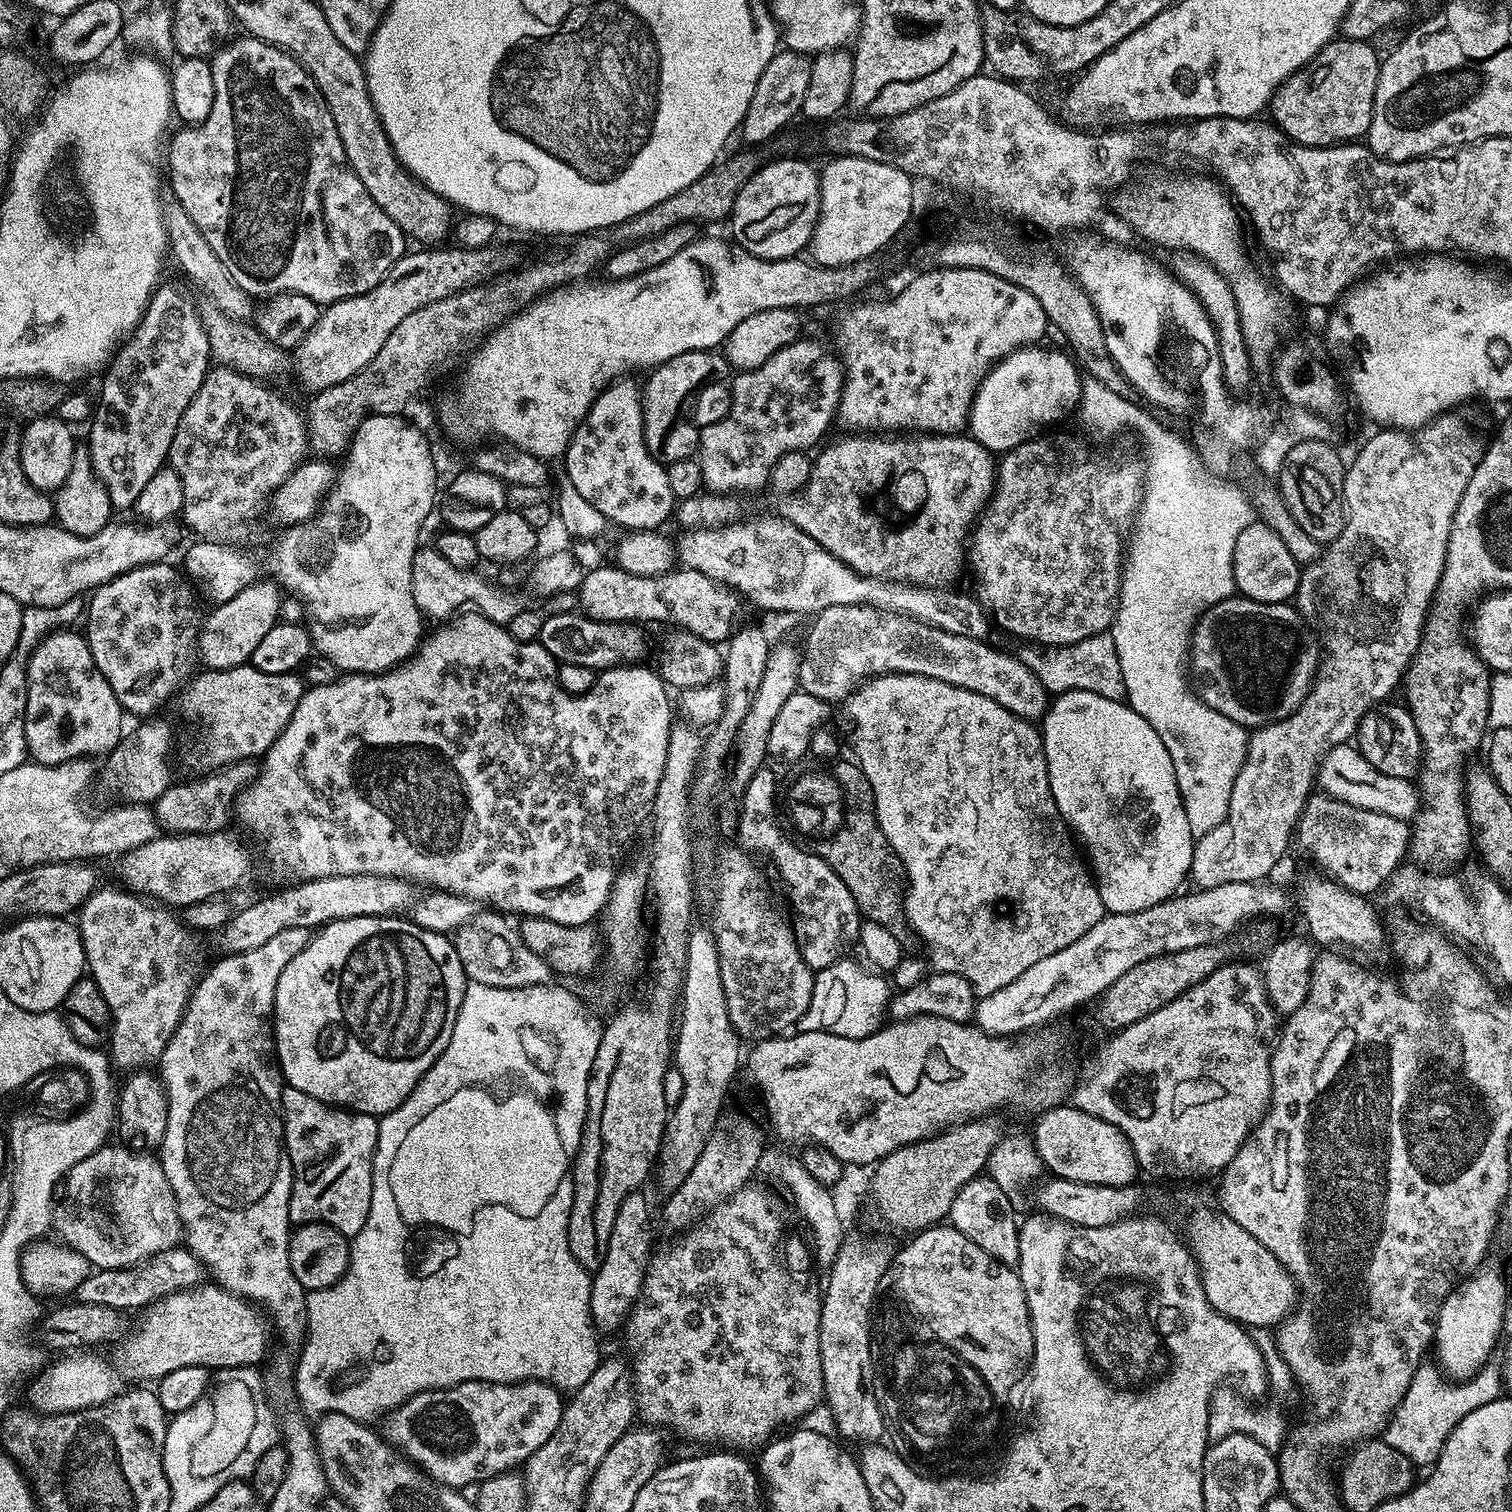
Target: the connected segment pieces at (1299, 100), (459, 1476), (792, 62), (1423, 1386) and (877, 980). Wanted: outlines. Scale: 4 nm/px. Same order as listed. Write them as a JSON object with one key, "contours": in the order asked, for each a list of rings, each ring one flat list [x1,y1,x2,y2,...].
{"contours":[[[1331,40,1305,68,1298,69,1289,80,1282,82,1272,96,1270,113,1276,119,1275,127,1291,143,1311,148,1333,148,1336,144,1356,142,1367,137,1382,63,1381,57,1376,55,1377,49,1367,40]],[[481,1380,462,1382,453,1388,436,1388,432,1392,419,1392,417,1396,411,1396,402,1407,396,1409,387,1419,389,1422,386,1436,417,1468,426,1470,427,1475,431,1476,433,1480,438,1481,440,1484,445,1484,448,1488,464,1490,467,1489,467,1484,472,1484,471,1486,479,1485,481,1480,488,1480,491,1476,497,1476,503,1472,515,1469,529,1460,534,1454,534,1450,541,1448,550,1438,550,1434,554,1434,554,1430,558,1430,558,1422,562,1418,566,1403,565,1397,562,1398,560,1396,563,1396,561,1389,554,1387,552,1384,545,1384,542,1380,522,1380,515,1384,491,1384]],[[787,50,777,51,770,62,766,62,766,70,762,70,762,78,758,78,758,87,754,90,754,98,750,98,750,106,746,106,746,118,740,123,738,129,739,139,744,139,743,143,748,146,758,144,767,144,773,136,779,132,785,131,788,124,797,115,801,115,806,98,806,86,810,86,810,70,806,66,806,60,803,55]],[[1425,1362,1420,1365,1410,1382,1410,1388,1392,1411,1382,1433,1386,1443,1394,1446,1398,1454,1406,1454,1406,1458,1410,1458,1416,1466,1435,1465,1442,1446,1446,1446,1446,1438,1450,1438,1454,1426,1458,1426,1458,1422,1462,1422,1462,1418,1466,1418,1470,1410,1478,1410,1478,1406,1486,1406,1486,1402,1499,1400,1502,1395,1499,1367,1484,1366,1475,1374,1459,1382,1453,1382,1435,1363,1433,1364]],[[845,958,815,973,816,981,810,1006,806,1006,806,1014,802,1014,798,1025,799,1031,829,1032,855,1040,866,1038,876,1031,881,1023,880,1015,885,1015,889,1004,890,991,888,992,888,984,884,981,887,979,881,973,869,970,859,959,857,960]]]}

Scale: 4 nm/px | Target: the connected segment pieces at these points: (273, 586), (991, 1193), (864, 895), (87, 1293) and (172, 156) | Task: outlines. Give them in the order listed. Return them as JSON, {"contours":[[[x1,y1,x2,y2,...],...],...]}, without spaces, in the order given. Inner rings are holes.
{"contours":[[[275,579,260,580,250,582,238,594,234,594,234,598,230,598,230,602,215,605,211,610,212,613,203,617,200,626,200,643,198,645,198,656,201,661,204,660,209,669,219,670,222,668,237,668,239,664,247,664,251,661,254,649,258,647,258,642,262,642,262,638,274,625,281,619,280,606,282,603,282,588]],[[990,1178,971,1180,966,1182,966,1186,962,1186,962,1190,958,1190,958,1198,954,1198,954,1206,950,1206,948,1211,947,1223,951,1227,957,1228,966,1238,970,1238,970,1242,974,1242,974,1246,986,1250,986,1254,990,1254,990,1258,1009,1266,1019,1265,1018,1234,1020,1233,1020,1224,1018,1216,1016,1220,1016,1208,1012,1205,1012,1200,1013,1197,1009,1193,1003,1192,998,1186,998,1182,994,1182]],[[849,762,844,773,839,773,840,787,844,790,846,801,846,829,840,834,840,839,846,844,832,844,831,839,821,839,814,848,815,855,828,862,830,870,846,882,846,890,854,898,861,917,864,920,873,920,882,926,895,929,896,916,901,915,902,884,896,881,898,876,898,861,892,849,884,842,880,834,880,827,876,821,876,809,872,806,872,787,866,782,866,774,862,774,859,764],[848,828,848,830,847,830]],[[177,1246,145,1261,134,1268,101,1268,93,1271,81,1285,75,1288,74,1296,81,1304,114,1306,121,1310,143,1310,176,1292,187,1292,190,1288,205,1283,206,1267,187,1246]],[[255,38,235,39,222,48,215,56,211,57,212,73,214,74,214,106,210,106,210,118,202,122,198,127,188,126,176,137,171,137,166,148,166,164,168,160,168,176,172,179,171,195,190,214,190,222,202,230,202,238,210,242,210,250,218,254,230,270,230,278,242,286,249,296,253,298,271,298,281,296,283,292,302,294,310,298,315,304,327,306,335,300,345,300,358,294,366,294,399,262,405,255,406,237,404,231,390,218,386,218,382,206,366,194,366,186,358,182,358,174,349,166,346,158,346,150,342,150,342,138,338,138,338,126,334,126,334,118,330,118,330,110,318,90,318,86,310,78,310,74,289,52,283,52,281,48,275,48,273,44,264,44]]]}

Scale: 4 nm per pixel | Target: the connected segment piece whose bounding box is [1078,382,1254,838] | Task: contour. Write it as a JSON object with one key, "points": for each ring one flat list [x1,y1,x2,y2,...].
{"points":[[1095,382,1085,383,1080,390,1078,412,1079,415,1084,415,1084,420,1090,427,1102,428,1104,430,1124,427,1133,428,1144,439,1148,448,1148,456,1146,455,1146,485,1140,510,1134,521,1134,531,1130,536,1130,545,1126,550,1126,563,1122,569,1122,581,1120,584,1120,598,1116,606,1116,618,1112,621,1110,633,1113,636,1114,649,1117,651,1118,663,1121,666,1122,681,1125,683,1126,702,1134,711,1142,714,1142,718,1146,718,1146,722,1150,722,1150,726,1154,726,1154,730,1158,730,1158,738,1162,738,1166,750,1170,750,1170,762,1174,762,1174,774,1176,775,1178,790,1180,791,1180,797,1186,810,1186,822,1190,822,1190,830,1193,837,1199,838,1210,830,1214,830,1214,826,1218,826,1226,818,1228,807,1230,806,1230,794,1234,790,1234,782,1242,770,1244,759,1248,753,1250,732,1249,729,1243,728,1238,722,1226,718,1226,714,1218,714,1218,710,1211,708,1194,691,1193,685,1192,688,1188,685,1188,680,1184,677,1184,668,1186,672,1186,655,1190,650,1190,637,1198,619,1198,614,1203,613,1205,608,1213,608,1219,600,1229,600,1231,596,1237,595,1236,583,1234,582,1234,542,1238,542,1238,534,1242,534,1242,530,1246,530,1246,526,1250,526,1254,522,1254,504,1244,504,1244,501,1250,497,1247,491,1226,484,1218,484,1210,480,1212,478,1202,469,1201,464,1199,466,1196,462,1196,456,1192,453,1191,446,1178,433,1171,432,1162,421,1155,420,1147,412,1147,410,1149,411,1147,407,1144,408,1139,408,1132,401,1132,398,1120,396,1114,390,1110,390,1106,386]]}

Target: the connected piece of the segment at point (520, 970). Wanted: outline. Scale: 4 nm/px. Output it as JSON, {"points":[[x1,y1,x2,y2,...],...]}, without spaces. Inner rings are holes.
{"points":[[496,910,477,911,470,922,466,922,454,933,458,958,462,958,464,974,474,984,498,986,499,988,529,988,539,984,547,985,554,973,520,936,520,929,511,924,507,915],[508,919,508,920,507,920]]}

